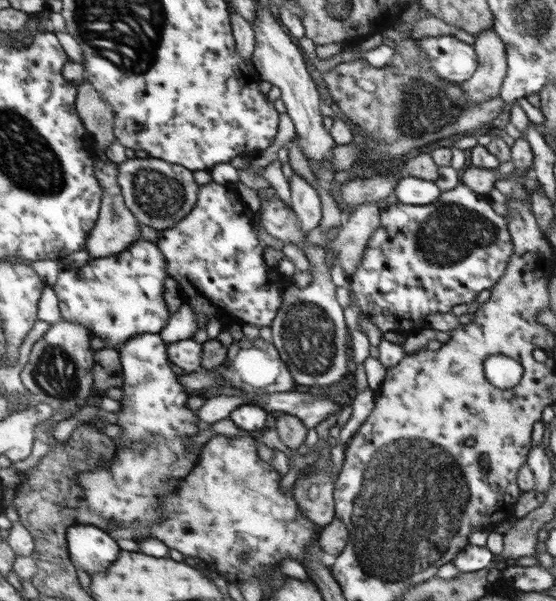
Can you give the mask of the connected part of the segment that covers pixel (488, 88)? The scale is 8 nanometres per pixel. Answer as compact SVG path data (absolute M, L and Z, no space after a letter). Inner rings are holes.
M494 26L483 31L474 44L479 52L479 70L461 87L467 92L468 100L478 105L502 94L503 82L507 78L508 53L507 45L494 31Z

